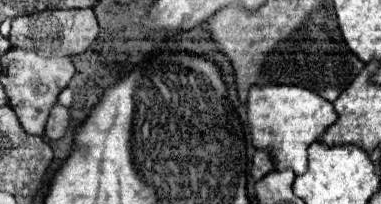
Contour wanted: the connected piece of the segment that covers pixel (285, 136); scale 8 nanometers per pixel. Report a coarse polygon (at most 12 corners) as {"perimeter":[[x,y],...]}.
{"perimeter":[[297,85],[253,87],[247,121],[275,169],[307,171],[337,119]]}

